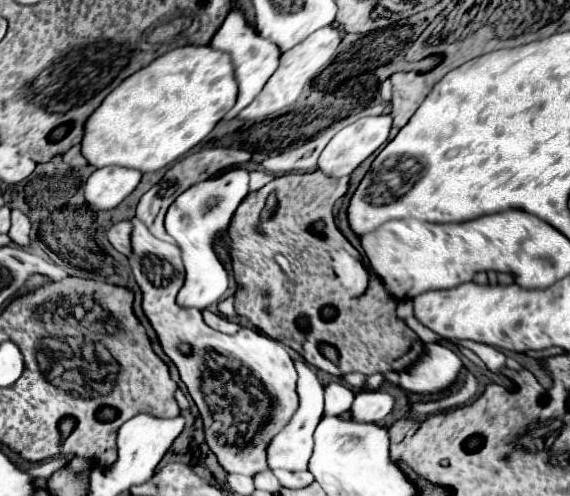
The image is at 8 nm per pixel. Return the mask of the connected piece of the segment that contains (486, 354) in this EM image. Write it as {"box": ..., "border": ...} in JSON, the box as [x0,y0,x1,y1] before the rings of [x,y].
{"box":[450,340,506,372],"border":[[[450,340],[450,342],[454,342],[456,346],[462,346],[462,348],[472,350],[480,360],[484,360],[484,364],[486,364],[486,368],[488,368],[490,372],[498,372],[498,370],[504,366],[504,362],[506,362],[504,352],[500,352],[500,350],[494,348],[494,346],[480,344],[480,342],[472,342],[472,340]]]}

